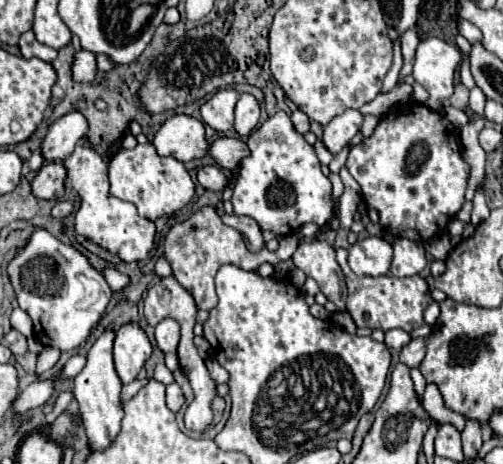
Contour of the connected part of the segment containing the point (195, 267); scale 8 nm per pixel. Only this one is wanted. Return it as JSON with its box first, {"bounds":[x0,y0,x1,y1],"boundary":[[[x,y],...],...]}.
{"bounds":[164,207,298,311],"boundary":[[[202,207],[190,219],[186,219],[170,229],[170,233],[166,235],[166,241],[164,241],[164,257],[172,267],[174,279],[194,297],[196,307],[210,311],[218,303],[218,297],[214,291],[214,275],[222,265],[232,263],[244,271],[256,271],[262,263],[278,265],[282,261],[288,261],[292,257],[292,253],[296,251],[296,247],[298,247],[296,235],[286,235],[284,239],[280,239],[278,251],[272,253],[264,247],[258,253],[250,253],[244,245],[242,235],[236,229],[226,227],[220,221],[214,207]]]}

